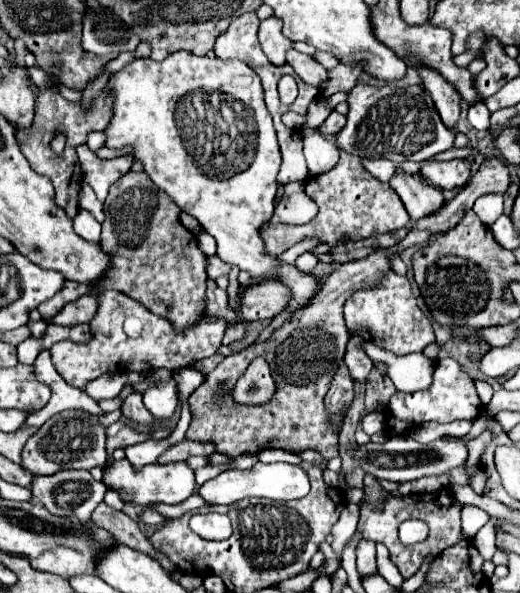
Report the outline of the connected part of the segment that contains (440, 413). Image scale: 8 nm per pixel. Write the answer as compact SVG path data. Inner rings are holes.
M443 358L435 366L433 374L433 384L429 390L405 394L405 392L395 392L387 404L387 436L405 436L413 428L417 428L423 422L435 420L441 424L453 422L453 420L471 420L473 416L479 414L481 400L473 388L473 380L463 368L453 360L453 358Z

